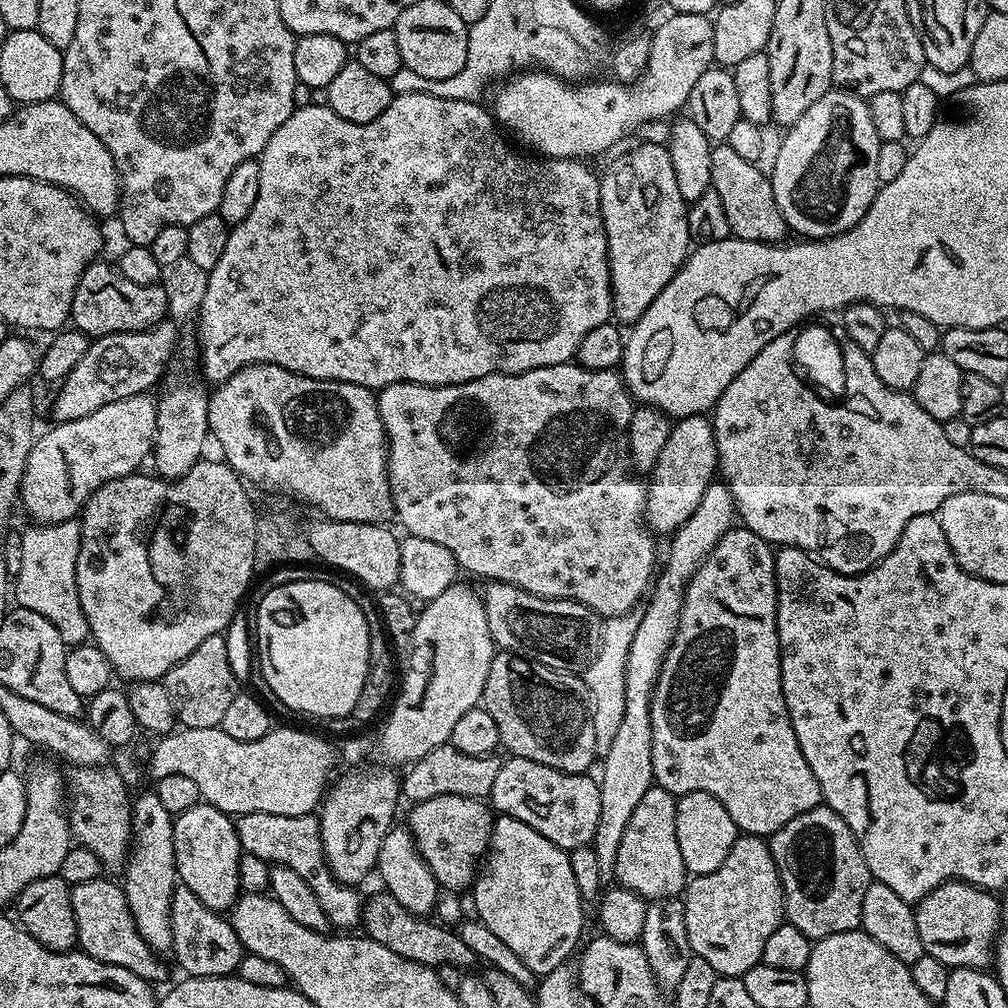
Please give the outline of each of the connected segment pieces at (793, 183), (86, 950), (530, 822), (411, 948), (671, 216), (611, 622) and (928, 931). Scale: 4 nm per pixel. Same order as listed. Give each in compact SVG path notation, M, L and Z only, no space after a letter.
M830 90L827 94L825 94L822 98L818 98L818 102L814 102L814 106L810 106L810 110L806 110L806 114L802 114L802 118L798 118L798 122L794 122L793 124L787 125L786 131L788 132L784 136L784 141L780 144L780 149L776 152L776 157L772 160L772 172L770 168L770 179L772 181L772 189L774 190L774 202L778 202L778 210L784 216L784 221L787 222L789 229L794 233L797 232L797 237L807 238L810 240L827 240L830 236L837 236L838 234L842 234L843 232L848 232L851 228L854 227L857 222L866 214L866 210L870 210L870 206L874 202L874 198L876 197L876 193L878 189L881 187L880 179L878 178L878 150L880 149L881 141L878 138L878 130L874 130L874 122L870 118L870 110L868 109L868 101L867 99L861 98L847 90Z
M107 878L71 885L76 939L85 956L92 956L98 962L122 966L138 978L149 982L164 976L164 964L151 945L139 933L135 919L131 916L130 906L124 897L123 887Z
M509 755L507 759L500 765L498 778L494 778L491 807L501 816L526 822L526 826L538 830L559 848L571 850L591 845L602 807L599 783L591 780L591 775L554 770L525 756Z
M377 890L372 897L365 899L361 909L361 925L369 940L394 950L394 954L402 958L424 964L427 968L438 969L449 964L461 970L468 970L471 969L468 967L472 963L476 964L478 960L451 927L428 918L411 916L405 908L398 906L398 898L383 890Z
M640 144L608 164L608 169L598 176L600 182L600 213L608 243L608 273L612 283L612 316L621 325L631 326L646 314L650 302L662 294L662 290L684 265L690 251L688 238L688 204L678 194L678 182L674 178L674 166L670 163L667 147L660 144Z
M635 611L626 612L622 616L607 617L600 625L598 654L594 654L590 666L582 673L588 710L594 722L596 755L600 758L603 758L610 750L610 744L617 736L618 726L621 725L622 716L625 713L626 662L634 634L638 631L639 622L640 617Z
M947 880L922 897L914 911L925 953L938 958L948 969L984 970L993 963L996 931L1000 929L1000 901L991 891L975 888L964 880Z

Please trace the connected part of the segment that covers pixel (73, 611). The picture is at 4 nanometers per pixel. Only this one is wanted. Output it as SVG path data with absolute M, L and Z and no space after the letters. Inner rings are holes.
M75 519L57 524L41 524L32 526L28 533L20 536L22 542L22 570L14 577L14 600L21 608L34 610L34 614L42 614L62 634L65 645L75 646L83 644L89 639L86 614L82 614L82 606L78 598L78 586L76 585L76 563L78 562L78 550L80 549L80 526Z

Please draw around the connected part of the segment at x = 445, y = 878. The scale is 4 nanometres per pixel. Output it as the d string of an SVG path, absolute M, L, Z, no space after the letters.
M442 794L413 803L411 808L412 813L408 816L406 827L412 833L418 854L422 854L422 858L434 874L437 884L440 885L441 889L449 892L459 893L460 888L466 887L465 889L467 889L475 881L478 869L481 867L488 851L488 844L492 841L494 816L489 805L483 799L475 796Z

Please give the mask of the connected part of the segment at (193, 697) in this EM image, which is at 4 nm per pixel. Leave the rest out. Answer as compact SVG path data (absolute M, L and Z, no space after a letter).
M223 635L206 638L186 658L182 658L165 674L162 683L172 703L175 719L186 728L218 728L230 702L234 702L238 685L232 669L232 656Z

